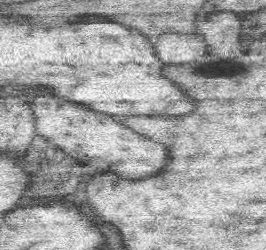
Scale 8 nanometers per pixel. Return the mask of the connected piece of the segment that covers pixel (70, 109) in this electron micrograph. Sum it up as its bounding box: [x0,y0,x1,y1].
[26,95,166,177]

